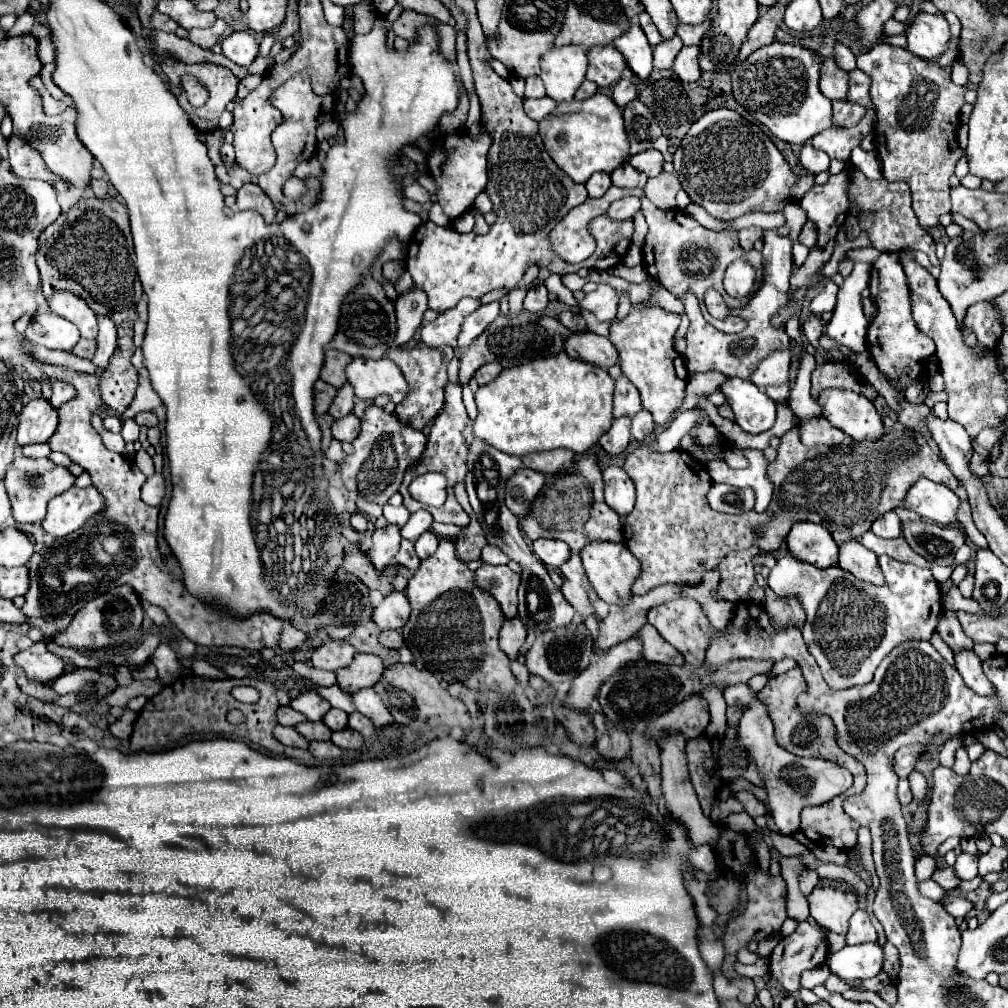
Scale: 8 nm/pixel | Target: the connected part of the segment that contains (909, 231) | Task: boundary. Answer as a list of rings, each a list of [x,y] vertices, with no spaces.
[[[851,168],[847,196],[863,210],[863,214],[875,212],[875,222],[867,230],[871,246],[875,246],[881,252],[923,250],[923,252],[927,252],[931,264],[935,266],[935,258],[937,258],[935,256],[935,240],[917,224],[917,218],[913,216],[913,208],[911,208],[911,192],[905,182],[885,182],[883,178],[873,182],[873,180],[867,180],[867,176],[861,170]]]

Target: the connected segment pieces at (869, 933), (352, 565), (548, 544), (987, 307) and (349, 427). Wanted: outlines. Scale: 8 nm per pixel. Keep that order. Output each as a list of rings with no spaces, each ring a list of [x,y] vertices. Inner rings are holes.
[[[857,910],[851,916],[849,932],[845,934],[845,944],[863,944],[863,942],[877,942],[877,932],[871,924],[871,918],[865,910]]]
[[[349,544],[345,558],[343,558],[343,568],[351,574],[355,574],[369,590],[377,590],[385,584],[387,576],[393,574],[391,568],[385,570],[385,576],[377,576],[377,572],[373,572],[373,566],[369,564],[369,558],[365,556],[363,550],[359,550],[357,544]]]
[[[539,538],[539,540],[535,540],[531,544],[531,550],[533,550],[533,554],[545,566],[551,566],[551,568],[559,568],[571,556],[569,546],[565,542],[561,542],[561,540],[545,540],[545,538]]]
[[[977,302],[971,308],[967,308],[965,312],[965,320],[963,320],[963,328],[971,330],[979,344],[985,344],[985,348],[993,350],[1003,328],[1001,328],[1001,316],[997,316],[997,312],[993,312],[991,302]]]
[[[349,414],[349,416],[341,418],[341,420],[337,420],[333,424],[331,432],[333,432],[333,438],[339,440],[339,442],[353,442],[361,432],[361,420],[357,416]]]

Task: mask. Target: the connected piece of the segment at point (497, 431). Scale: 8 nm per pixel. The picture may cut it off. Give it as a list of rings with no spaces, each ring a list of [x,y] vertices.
[[[565,352],[553,358],[533,360],[529,364],[503,370],[495,382],[489,382],[475,392],[479,414],[473,422],[473,434],[489,446],[513,456],[525,456],[531,452],[555,448],[569,448],[575,454],[583,454],[591,446],[595,446],[613,424],[613,388],[615,382],[607,372],[603,372],[601,368],[593,368],[591,364],[571,360]]]

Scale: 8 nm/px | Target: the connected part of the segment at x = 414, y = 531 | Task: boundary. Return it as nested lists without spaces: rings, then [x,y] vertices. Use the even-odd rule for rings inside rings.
[[[417,510],[415,514],[411,514],[409,522],[401,528],[401,536],[415,542],[423,532],[427,532],[431,528],[431,522],[433,522],[433,518],[429,516],[427,510]]]

